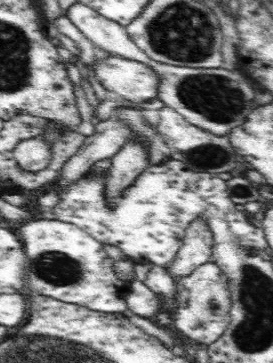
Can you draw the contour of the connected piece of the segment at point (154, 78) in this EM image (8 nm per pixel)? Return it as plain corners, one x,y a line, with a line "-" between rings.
105,56
94,61
93,71
106,91
115,91
135,104
158,98
158,75
144,63

